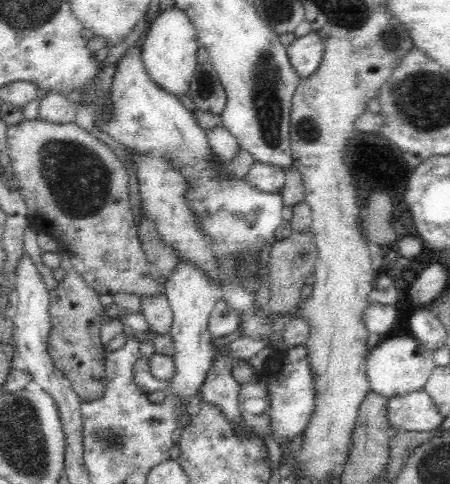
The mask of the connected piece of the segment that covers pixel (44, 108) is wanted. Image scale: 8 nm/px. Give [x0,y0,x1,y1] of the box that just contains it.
[38,91,77,124]

